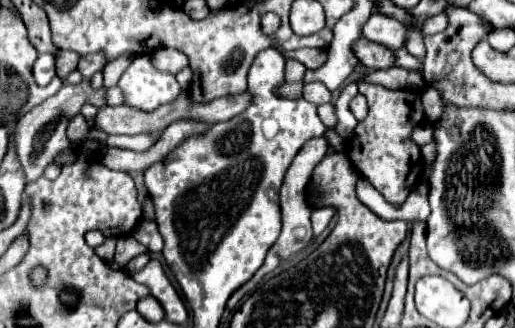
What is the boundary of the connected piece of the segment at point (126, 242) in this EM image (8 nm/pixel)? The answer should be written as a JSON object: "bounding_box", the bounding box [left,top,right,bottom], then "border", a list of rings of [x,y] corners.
{"bounding_box":[114,235,148,265],"border":[[[124,235],[118,239],[114,261],[118,261],[120,265],[126,265],[130,259],[134,259],[136,255],[142,255],[142,253],[148,253],[148,249],[142,243],[138,243],[132,235]]]}

